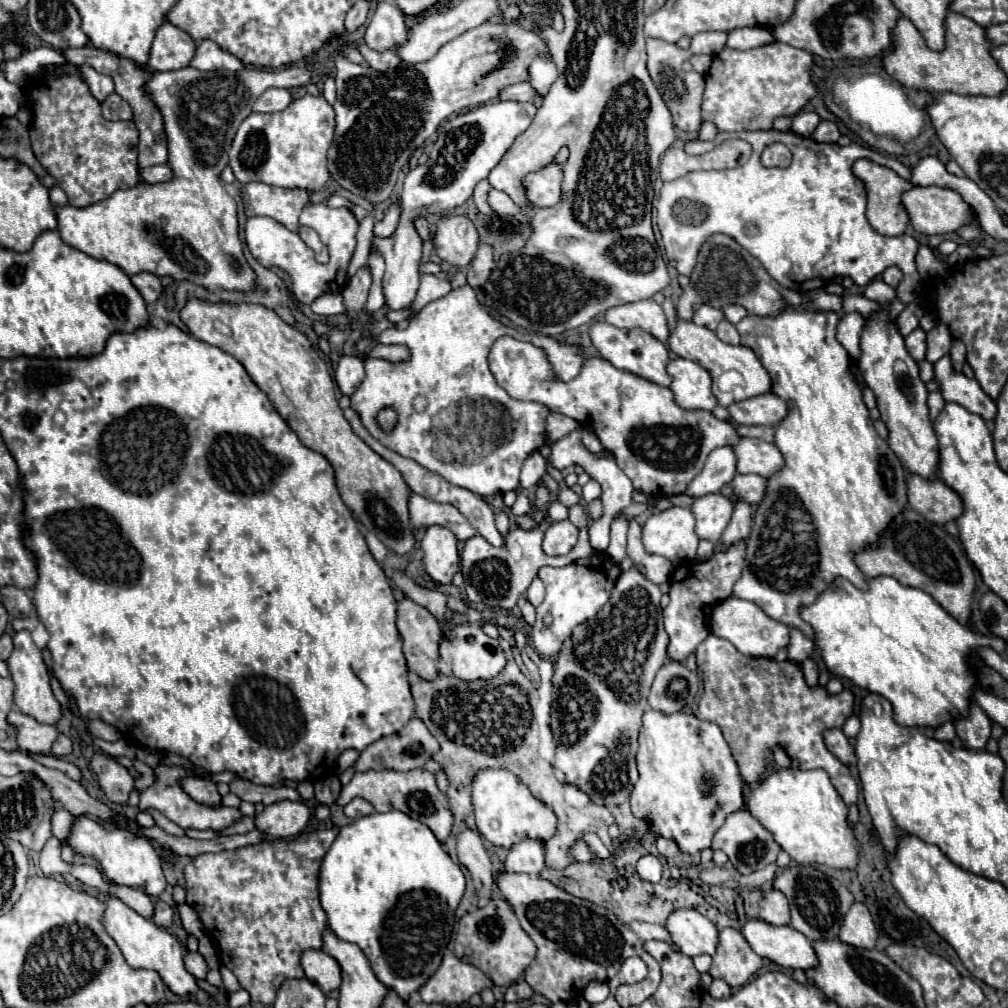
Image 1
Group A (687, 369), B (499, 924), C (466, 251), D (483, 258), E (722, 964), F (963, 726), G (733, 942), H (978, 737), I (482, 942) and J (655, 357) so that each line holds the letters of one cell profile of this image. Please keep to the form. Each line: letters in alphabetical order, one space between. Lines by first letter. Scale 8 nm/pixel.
A
B I
C
D
E G
F H
J

